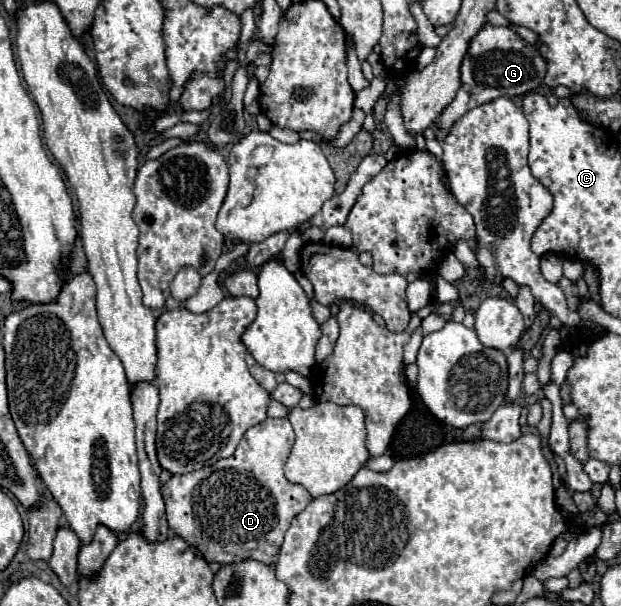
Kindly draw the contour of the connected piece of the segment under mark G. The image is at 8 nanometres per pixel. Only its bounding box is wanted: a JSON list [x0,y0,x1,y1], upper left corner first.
[436,24,546,140]

